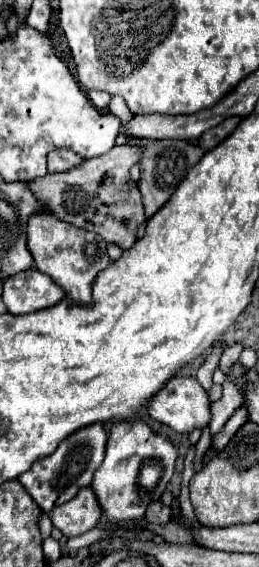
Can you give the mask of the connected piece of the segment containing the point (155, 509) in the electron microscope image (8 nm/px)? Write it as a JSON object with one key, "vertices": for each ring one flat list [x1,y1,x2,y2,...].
{"vertices":[[156,499,156,501,152,501,150,503,150,509,146,511,146,521,156,521,156,523,166,523,166,521,170,521,170,511,168,511,168,507,166,505,162,505,160,503,160,499]]}

